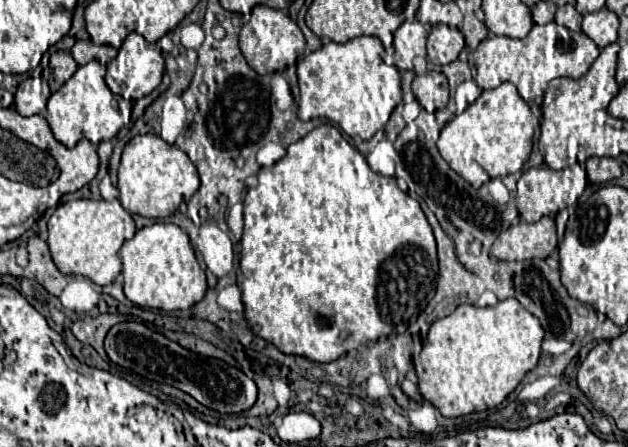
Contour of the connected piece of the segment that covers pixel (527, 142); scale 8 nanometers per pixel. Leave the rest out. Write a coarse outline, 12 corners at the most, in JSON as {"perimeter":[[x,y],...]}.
{"perimeter":[[512,82],[442,128],[438,150],[478,188],[522,170],[534,118]]}

